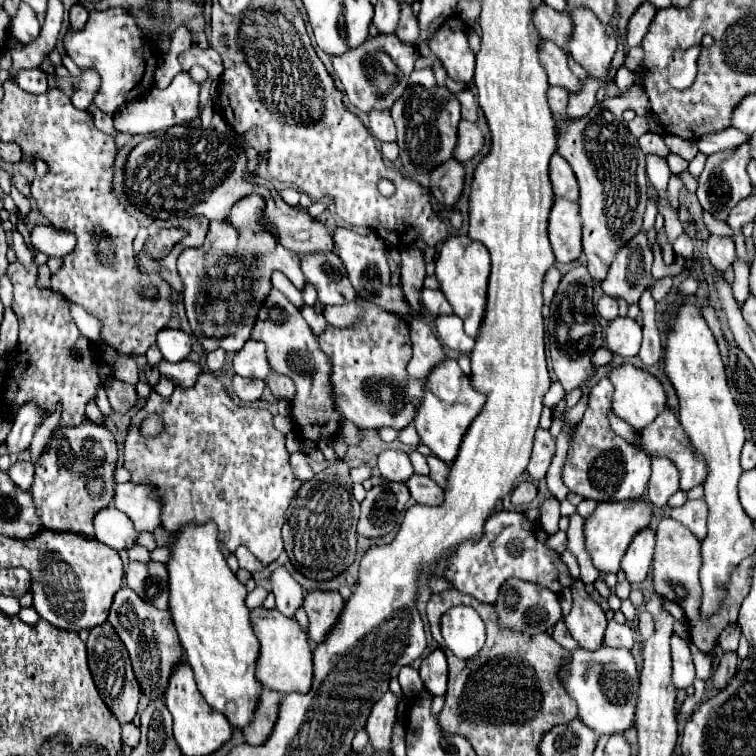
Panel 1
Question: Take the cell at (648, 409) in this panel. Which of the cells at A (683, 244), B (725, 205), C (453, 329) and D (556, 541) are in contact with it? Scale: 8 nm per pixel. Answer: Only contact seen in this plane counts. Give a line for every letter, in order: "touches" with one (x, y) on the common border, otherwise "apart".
A: apart
B: apart
C: apart
D: apart

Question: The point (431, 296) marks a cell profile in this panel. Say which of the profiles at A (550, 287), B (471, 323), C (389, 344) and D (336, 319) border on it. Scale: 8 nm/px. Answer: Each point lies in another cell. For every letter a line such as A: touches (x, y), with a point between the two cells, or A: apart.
A: apart
B: touches (446, 299)
C: apart
D: apart

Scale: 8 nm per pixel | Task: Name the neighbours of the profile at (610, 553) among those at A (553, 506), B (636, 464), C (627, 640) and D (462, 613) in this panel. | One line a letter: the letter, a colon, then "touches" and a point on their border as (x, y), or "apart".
A: apart
B: touches (619, 501)
C: apart
D: apart

